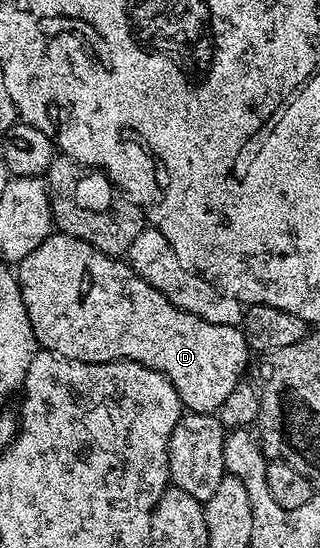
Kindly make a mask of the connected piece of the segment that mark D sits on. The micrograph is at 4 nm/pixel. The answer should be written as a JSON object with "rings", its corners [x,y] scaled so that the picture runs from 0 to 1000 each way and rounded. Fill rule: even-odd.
{"rings":[[[163,427],[150,438],[128,442],[128,449],[116,449],[116,456],[103,456],[103,464],[59,476],[53,502],[78,566],[125,637],[281,664],[413,657],[491,675],[528,690],[584,752],[681,754],[703,726],[716,726],[716,719],[728,719],[734,706],[763,692],[778,637],[756,597],[656,591],[616,580],[616,573],[591,573],[541,558],[516,536],[478,529],[453,507],[431,504],[406,482],[331,467],[278,442]]]}

